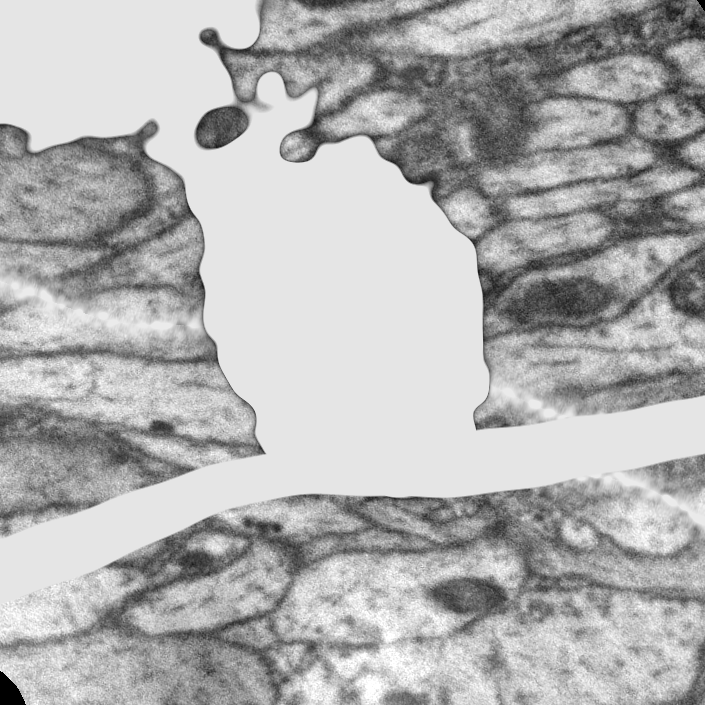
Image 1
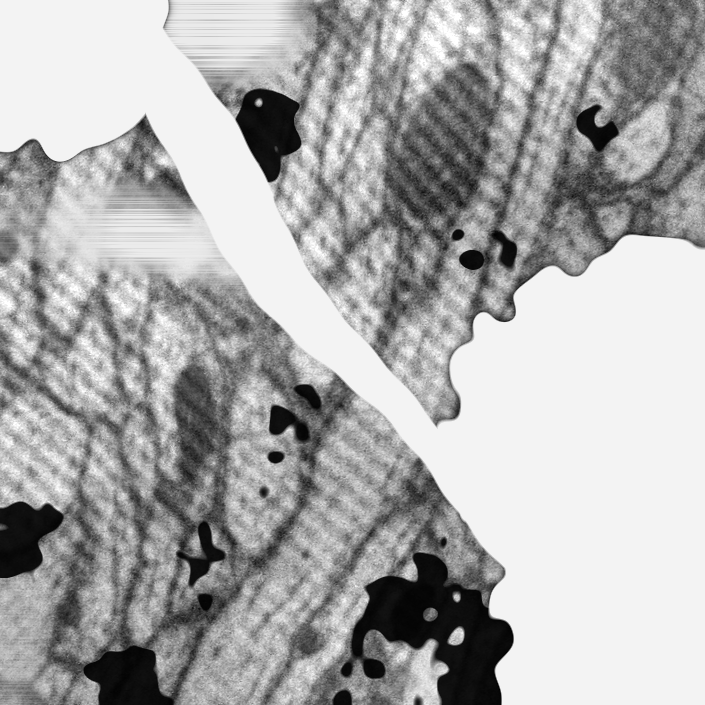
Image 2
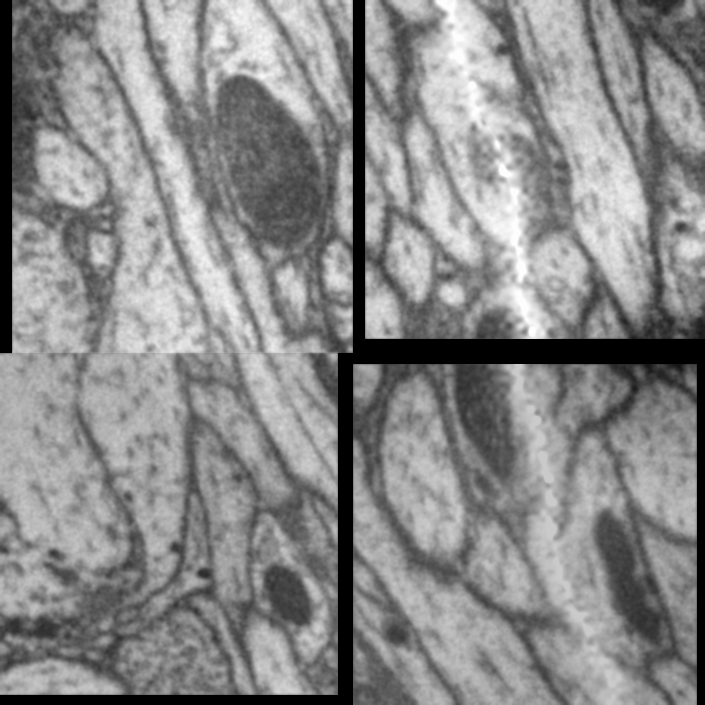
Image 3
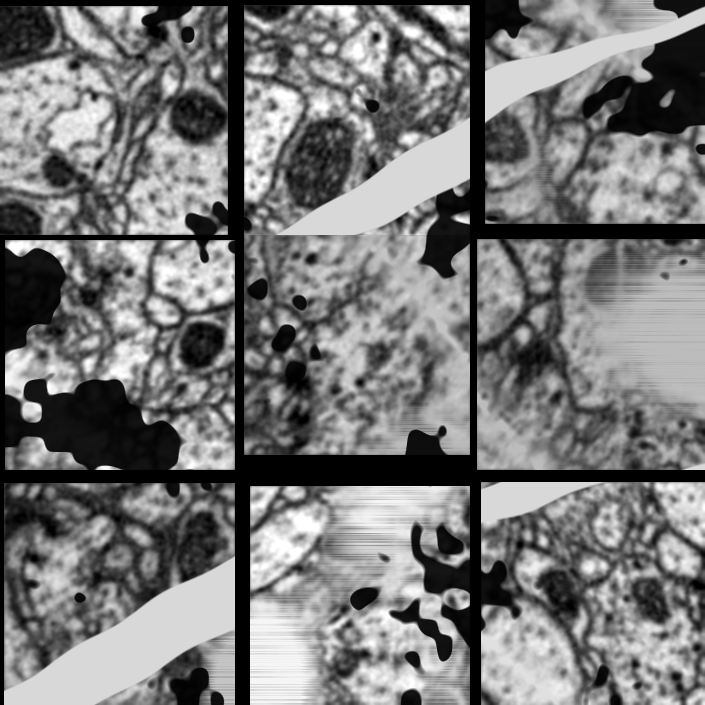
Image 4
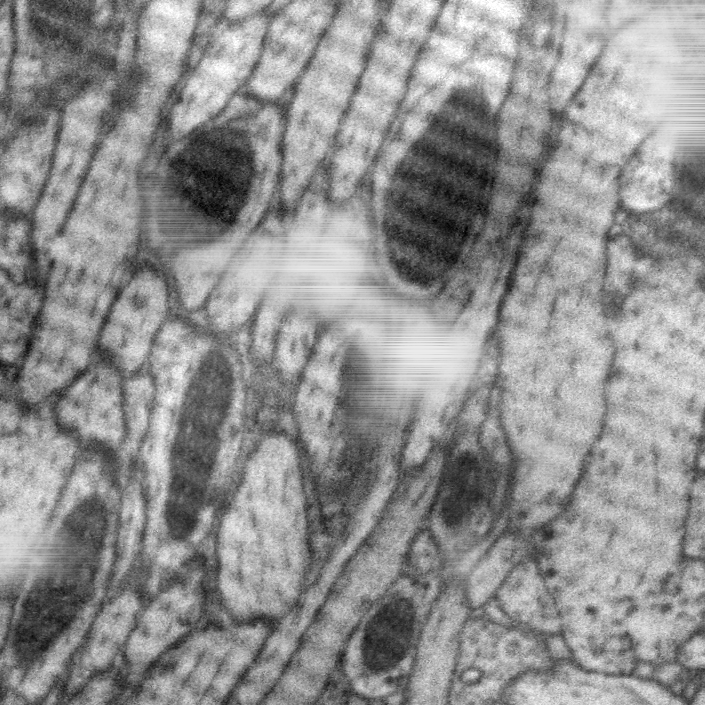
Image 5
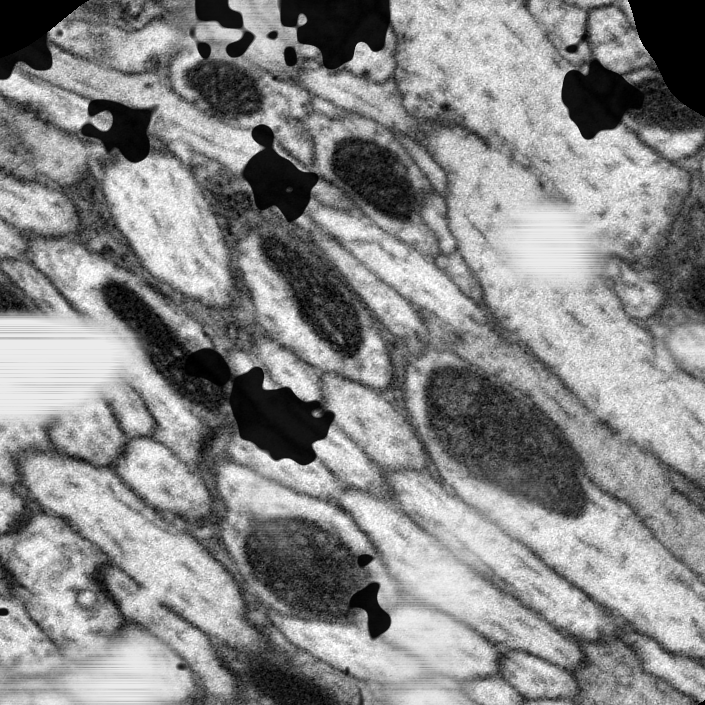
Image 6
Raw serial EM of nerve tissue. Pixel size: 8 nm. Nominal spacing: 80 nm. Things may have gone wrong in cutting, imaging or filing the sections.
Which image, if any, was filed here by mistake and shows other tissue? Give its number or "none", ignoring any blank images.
4

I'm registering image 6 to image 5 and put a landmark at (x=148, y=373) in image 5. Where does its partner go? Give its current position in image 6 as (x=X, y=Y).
(x=166, y=441)

